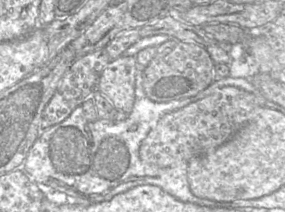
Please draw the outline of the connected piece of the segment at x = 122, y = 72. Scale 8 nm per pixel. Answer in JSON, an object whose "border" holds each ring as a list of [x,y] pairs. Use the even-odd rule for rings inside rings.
{"border":[[[121,55],[111,60],[102,71],[97,91],[103,94],[117,111],[131,113],[135,101],[137,62],[134,56]]]}

